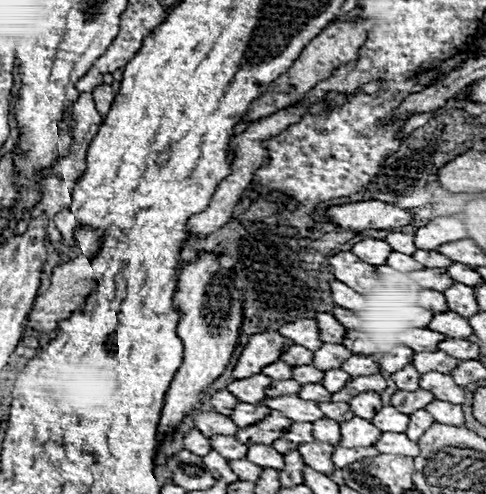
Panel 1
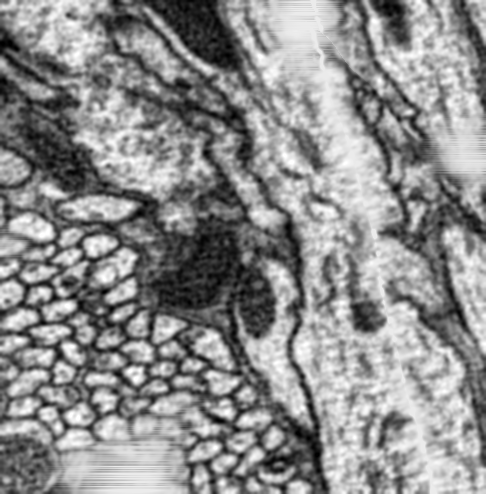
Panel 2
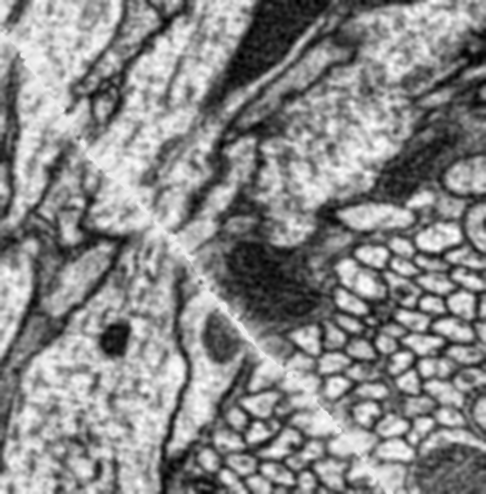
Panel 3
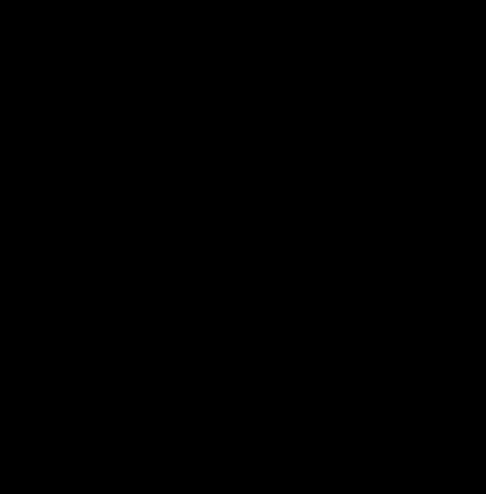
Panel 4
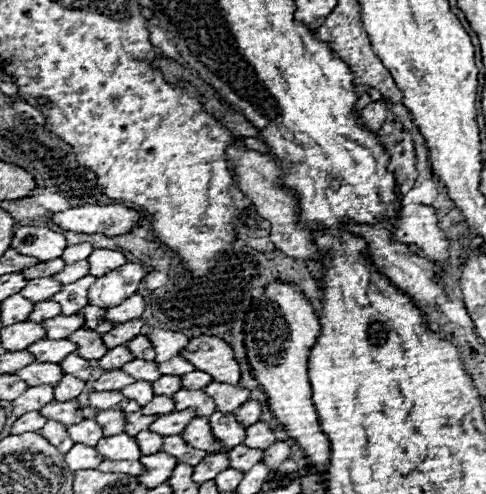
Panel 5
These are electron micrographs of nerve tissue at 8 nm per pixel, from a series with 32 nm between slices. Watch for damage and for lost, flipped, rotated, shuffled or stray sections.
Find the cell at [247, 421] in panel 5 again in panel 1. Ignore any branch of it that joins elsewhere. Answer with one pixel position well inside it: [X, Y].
[223, 402]

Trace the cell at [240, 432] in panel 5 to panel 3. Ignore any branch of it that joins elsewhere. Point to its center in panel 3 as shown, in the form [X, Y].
[258, 432]

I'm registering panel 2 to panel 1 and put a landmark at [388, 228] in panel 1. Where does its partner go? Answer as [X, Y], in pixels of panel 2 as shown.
[83, 223]

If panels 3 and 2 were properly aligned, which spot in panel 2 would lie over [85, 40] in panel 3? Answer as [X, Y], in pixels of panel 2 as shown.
[405, 62]

